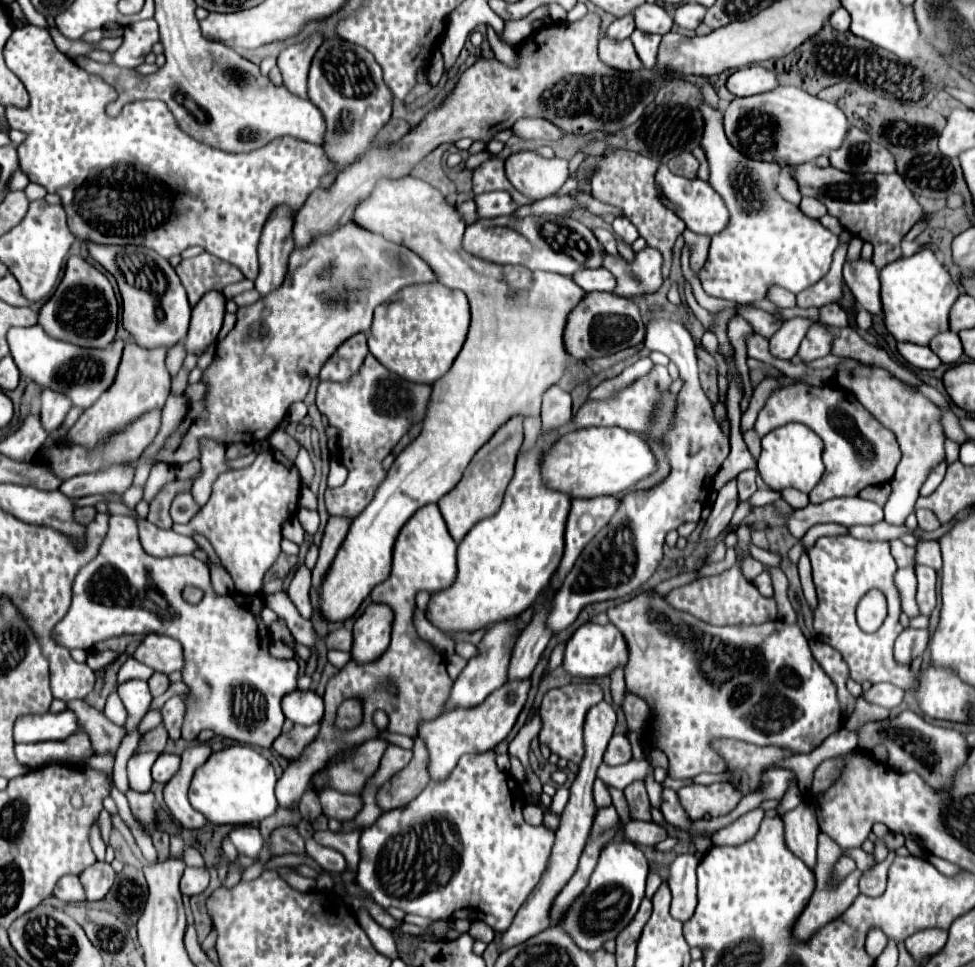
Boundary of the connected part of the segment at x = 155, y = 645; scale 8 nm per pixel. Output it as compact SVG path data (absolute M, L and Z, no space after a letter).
M147 635L141 645L137 647L135 655L137 661L145 663L153 671L161 673L173 673L183 669L183 649L181 645L165 635Z

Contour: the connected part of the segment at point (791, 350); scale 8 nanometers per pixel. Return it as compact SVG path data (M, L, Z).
M793 317L793 319L785 321L781 325L781 329L769 339L771 355L781 357L781 359L791 359L797 353L799 343L803 341L803 337L811 325L813 325L813 321L805 319L805 317Z

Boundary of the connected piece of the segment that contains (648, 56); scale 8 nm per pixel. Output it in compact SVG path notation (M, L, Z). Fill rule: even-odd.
M635 31L631 35L631 41L633 41L633 47L635 47L639 59L643 61L643 65L647 69L653 69L657 65L657 47L659 47L661 37L659 35L647 35L643 31Z

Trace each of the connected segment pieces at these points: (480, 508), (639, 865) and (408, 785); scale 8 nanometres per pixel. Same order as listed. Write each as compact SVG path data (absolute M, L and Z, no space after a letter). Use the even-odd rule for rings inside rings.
M515 417L511 421L507 421L495 435L493 439L489 439L473 457L473 461L467 465L463 479L455 485L455 489L451 489L441 501L439 501L439 509L441 515L449 527L451 537L455 539L455 543L461 543L461 539L469 533L469 529L479 523L481 519L493 517L503 501L505 489L513 477L513 467L515 467L515 455L519 451L523 443L523 419Z
M611 841L601 851L599 863L591 875L589 887L571 905L563 919L563 929L575 939L575 943L585 951L597 951L605 941L615 939L623 927L633 919L645 897L645 879L649 873L649 861L643 851L627 841Z
M417 737L411 763L395 777L391 777L377 793L377 803L381 805L383 811L389 811L393 807L405 807L427 787L429 783L427 763L429 763L427 745L421 737Z

